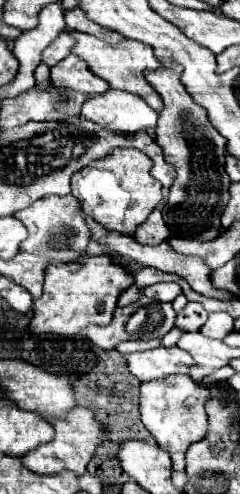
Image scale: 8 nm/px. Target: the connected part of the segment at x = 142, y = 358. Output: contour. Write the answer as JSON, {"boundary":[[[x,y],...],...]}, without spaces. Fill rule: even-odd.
{"boundary":[[[178,346],[172,348],[154,348],[144,352],[132,352],[126,354],[126,364],[130,374],[134,374],[138,380],[158,380],[172,374],[188,374],[194,360]]]}

